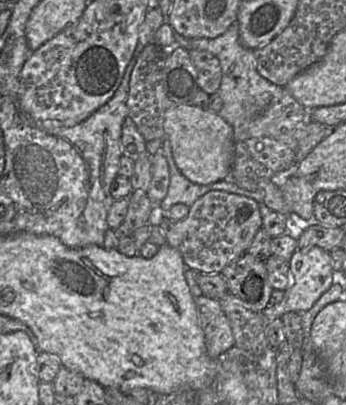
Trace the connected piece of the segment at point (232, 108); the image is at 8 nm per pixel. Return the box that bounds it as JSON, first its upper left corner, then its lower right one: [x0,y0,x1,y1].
[173,22,286,127]

